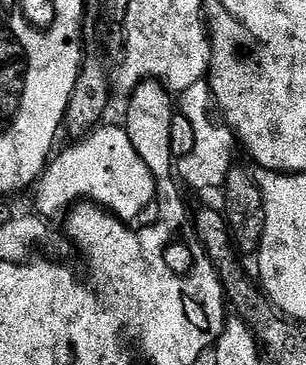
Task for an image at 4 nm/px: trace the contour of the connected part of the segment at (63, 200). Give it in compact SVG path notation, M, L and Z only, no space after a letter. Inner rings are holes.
M107 124L98 126L85 138L76 142L79 144L61 153L59 151L46 164L41 178L37 180L41 185L41 207L49 211L46 220L56 220L61 210L64 212L72 208L78 202L77 191L93 191L92 202L104 208L113 203L112 214L122 221L140 220L142 216L138 213L137 207L148 208L152 204L155 176L133 147L126 128ZM77 175L81 175L81 179L89 175L89 187L85 187L85 183L77 183ZM129 203L137 203L137 207L129 207Z

